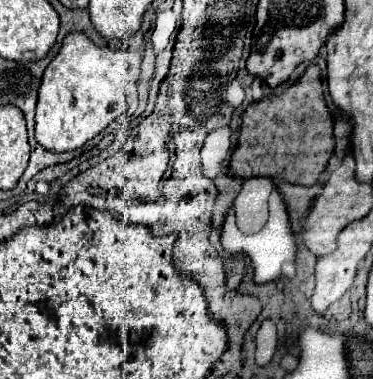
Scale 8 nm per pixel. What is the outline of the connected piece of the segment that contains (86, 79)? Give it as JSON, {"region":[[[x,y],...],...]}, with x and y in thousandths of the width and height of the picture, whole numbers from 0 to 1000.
{"region":[[[196,84],[131,164],[99,264],[94,369],[137,401],[190,401],[260,359],[298,317],[340,296],[335,237],[351,216],[351,169],[330,132],[265,127],[233,95]]]}

